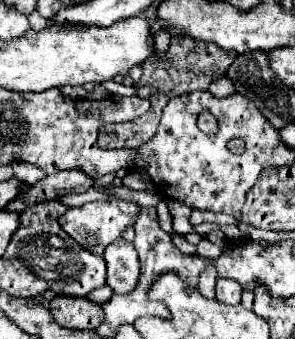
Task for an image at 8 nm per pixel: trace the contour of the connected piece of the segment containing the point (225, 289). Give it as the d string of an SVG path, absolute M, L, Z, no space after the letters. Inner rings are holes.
M217 279L217 299L225 305L239 305L241 303L241 285L229 279Z

